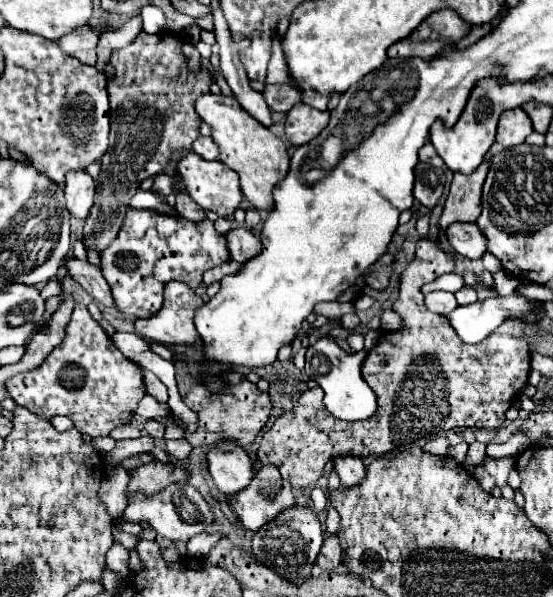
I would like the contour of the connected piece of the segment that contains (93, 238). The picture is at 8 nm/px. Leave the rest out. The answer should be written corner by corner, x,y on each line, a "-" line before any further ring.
140,31
126,49
112,51
110,65
116,71
116,75
108,79
112,111
110,147
102,157
94,205
82,233
84,247
94,249
98,255
120,233
126,207
140,183
164,173
172,159
192,149
202,125
194,103
198,97
210,93
210,85
216,83
216,79
200,67
200,55
194,45
168,33
150,35

